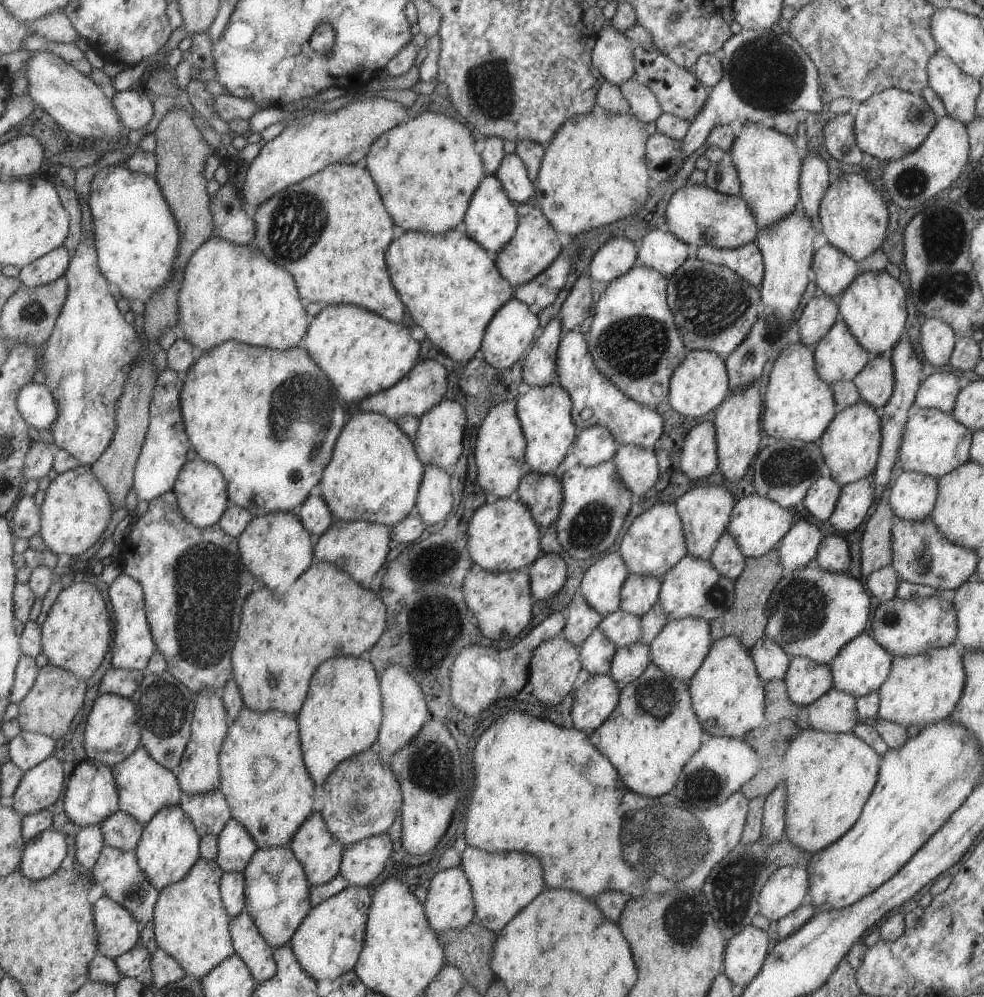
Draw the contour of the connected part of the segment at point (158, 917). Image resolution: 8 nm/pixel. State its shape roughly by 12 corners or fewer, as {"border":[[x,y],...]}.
{"border":[[214,860],[158,890],[154,939],[197,980],[234,953]]}

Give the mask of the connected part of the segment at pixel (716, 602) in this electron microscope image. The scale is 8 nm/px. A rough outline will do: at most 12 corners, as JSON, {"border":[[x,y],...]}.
{"border":[[687,552],[660,580],[668,621],[729,610],[734,581]]}

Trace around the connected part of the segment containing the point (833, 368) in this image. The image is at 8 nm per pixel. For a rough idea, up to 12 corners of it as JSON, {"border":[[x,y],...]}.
{"border":[[840,318],[816,343],[829,386],[851,381],[871,358]]}

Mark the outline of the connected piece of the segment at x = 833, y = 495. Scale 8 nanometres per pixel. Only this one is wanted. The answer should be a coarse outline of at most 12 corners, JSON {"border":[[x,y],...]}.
{"border":[[820,476],[802,498],[818,521],[828,520],[840,486]]}

